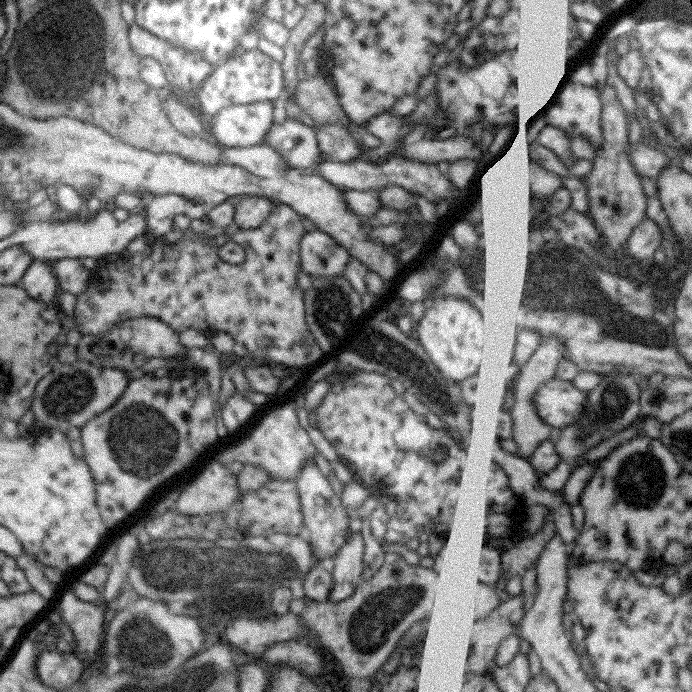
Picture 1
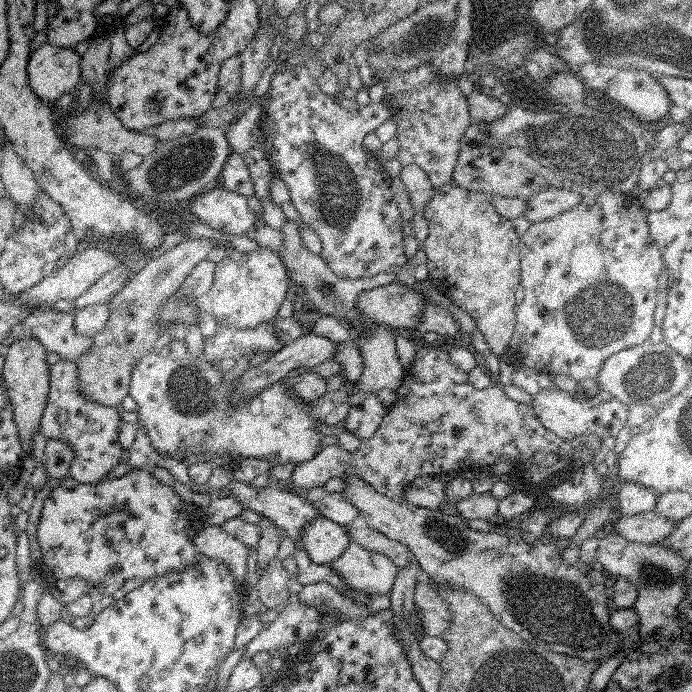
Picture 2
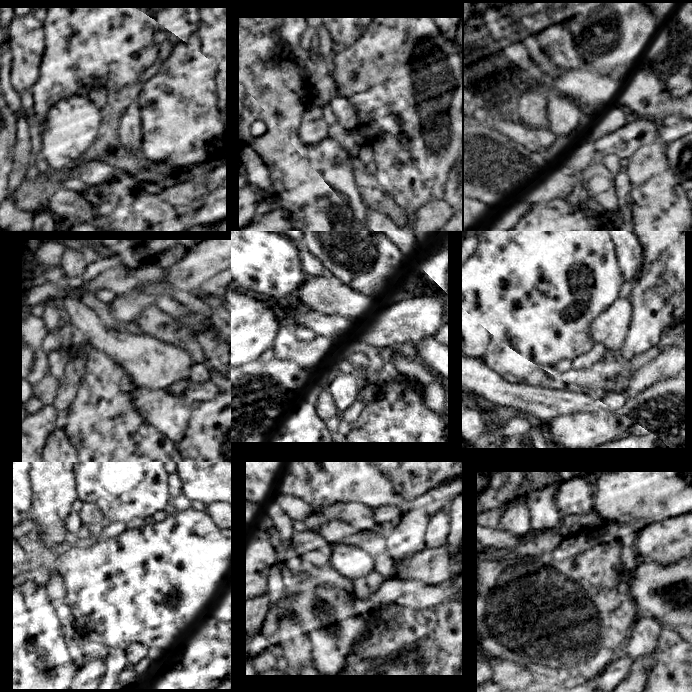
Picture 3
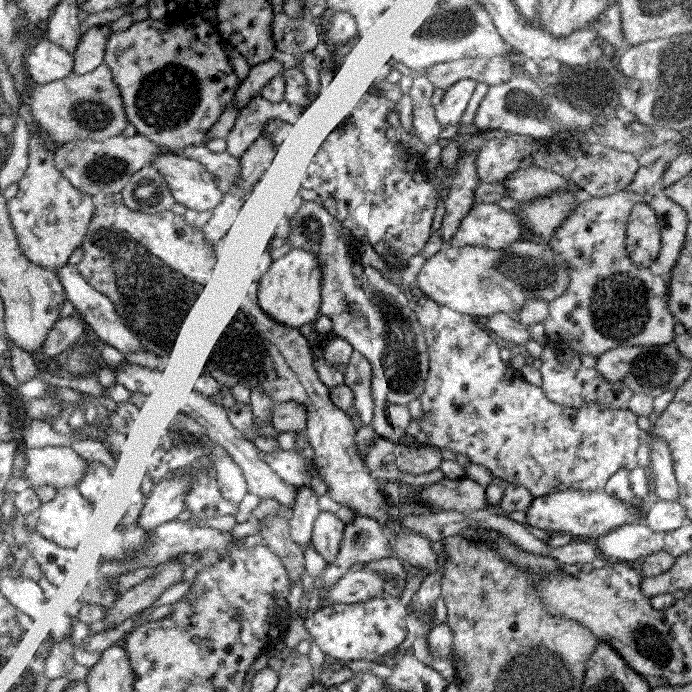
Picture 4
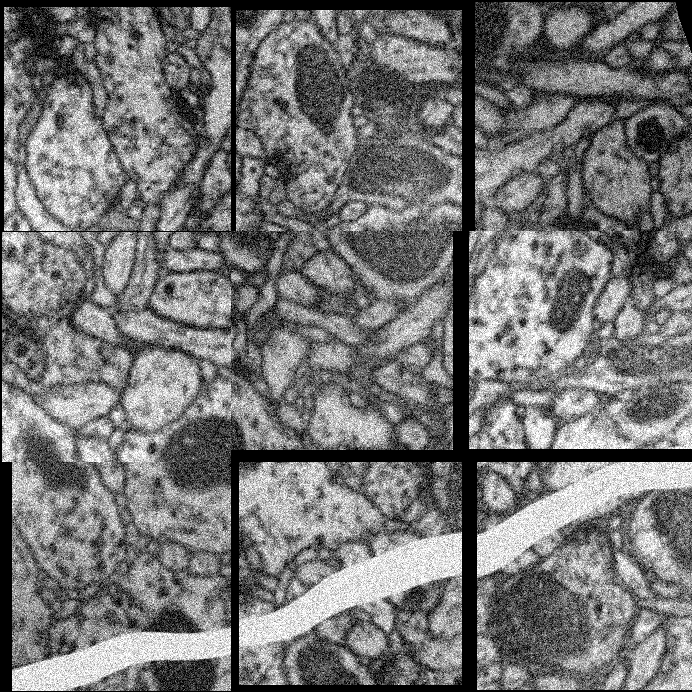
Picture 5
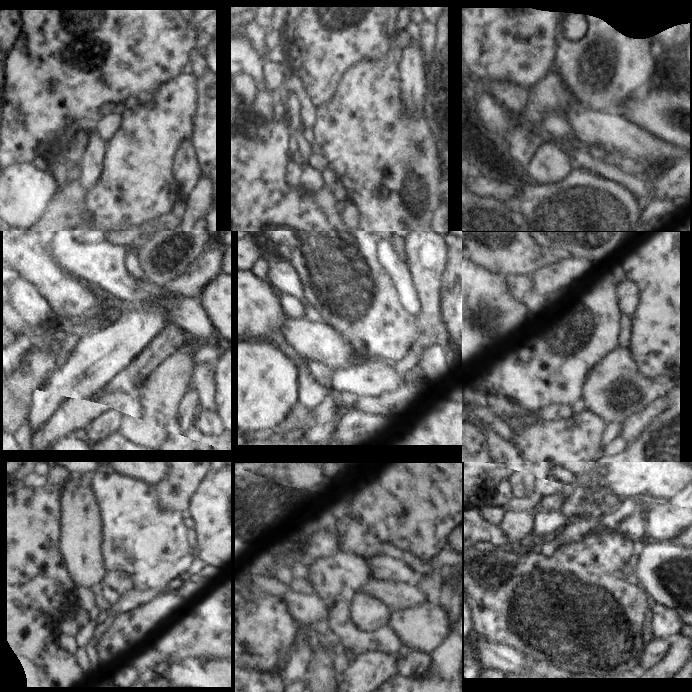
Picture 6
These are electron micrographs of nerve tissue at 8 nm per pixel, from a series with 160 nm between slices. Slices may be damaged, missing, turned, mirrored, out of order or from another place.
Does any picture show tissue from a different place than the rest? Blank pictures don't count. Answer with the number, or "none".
none

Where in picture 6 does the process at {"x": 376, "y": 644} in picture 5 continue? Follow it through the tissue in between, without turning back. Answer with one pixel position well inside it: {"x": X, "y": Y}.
{"x": 366, "y": 612}

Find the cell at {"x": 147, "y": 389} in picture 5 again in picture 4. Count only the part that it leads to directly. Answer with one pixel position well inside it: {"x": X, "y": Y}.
{"x": 289, "y": 292}

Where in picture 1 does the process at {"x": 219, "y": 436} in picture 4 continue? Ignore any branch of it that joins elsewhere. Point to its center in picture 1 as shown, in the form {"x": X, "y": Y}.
{"x": 425, "y": 180}

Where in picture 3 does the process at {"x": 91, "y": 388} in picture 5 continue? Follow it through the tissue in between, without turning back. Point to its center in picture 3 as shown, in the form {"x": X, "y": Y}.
{"x": 151, "y": 363}

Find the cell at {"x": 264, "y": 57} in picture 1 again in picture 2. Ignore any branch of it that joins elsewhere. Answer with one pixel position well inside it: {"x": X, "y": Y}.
{"x": 321, "y": 596}

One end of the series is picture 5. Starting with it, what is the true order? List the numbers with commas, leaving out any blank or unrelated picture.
5, 3, 6, 2, 1, 4

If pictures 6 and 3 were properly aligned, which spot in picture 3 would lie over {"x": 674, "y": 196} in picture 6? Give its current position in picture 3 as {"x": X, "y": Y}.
{"x": 645, "y": 124}

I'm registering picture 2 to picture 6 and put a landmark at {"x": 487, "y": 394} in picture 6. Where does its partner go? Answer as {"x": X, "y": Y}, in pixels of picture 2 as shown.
{"x": 526, "y": 371}

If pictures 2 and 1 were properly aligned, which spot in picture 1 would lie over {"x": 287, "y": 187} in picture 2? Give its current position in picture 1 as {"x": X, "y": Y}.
{"x": 457, "y": 441}

